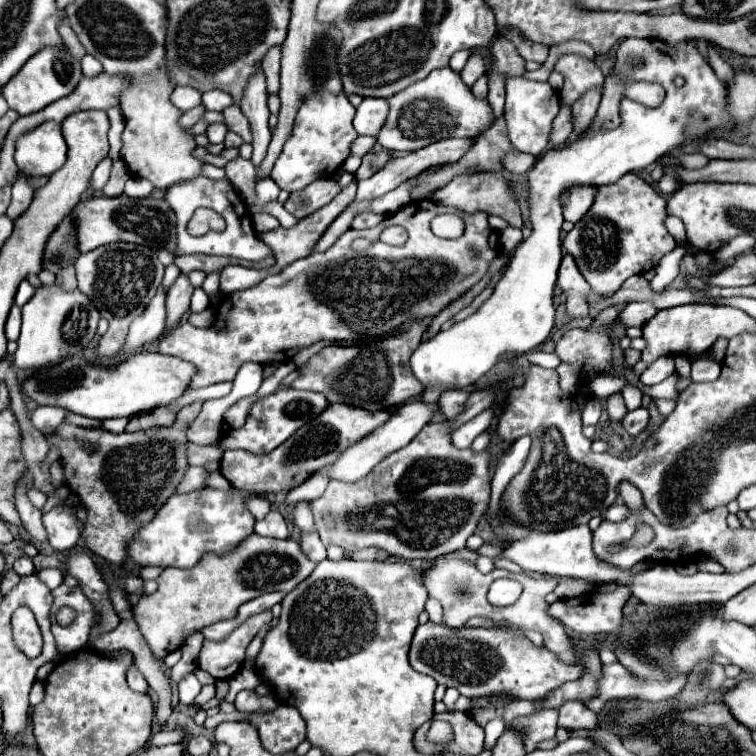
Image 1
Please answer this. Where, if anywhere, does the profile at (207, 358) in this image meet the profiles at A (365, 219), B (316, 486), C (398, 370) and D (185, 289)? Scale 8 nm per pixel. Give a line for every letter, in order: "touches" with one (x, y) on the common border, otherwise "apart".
A: touches (369, 227)
B: apart
C: touches (398, 330)
D: touches (177, 327)

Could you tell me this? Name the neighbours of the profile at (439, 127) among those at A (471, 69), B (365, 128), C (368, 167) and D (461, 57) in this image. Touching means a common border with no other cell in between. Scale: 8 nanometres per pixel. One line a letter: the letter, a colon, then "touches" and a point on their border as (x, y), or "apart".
A: touches (463, 81)
B: touches (385, 119)
C: touches (387, 151)
D: touches (453, 69)

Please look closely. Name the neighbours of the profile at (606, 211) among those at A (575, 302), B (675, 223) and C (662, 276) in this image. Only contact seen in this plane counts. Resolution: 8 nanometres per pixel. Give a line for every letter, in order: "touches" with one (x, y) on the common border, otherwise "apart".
A: touches (581, 273)
B: touches (668, 231)
C: touches (664, 256)

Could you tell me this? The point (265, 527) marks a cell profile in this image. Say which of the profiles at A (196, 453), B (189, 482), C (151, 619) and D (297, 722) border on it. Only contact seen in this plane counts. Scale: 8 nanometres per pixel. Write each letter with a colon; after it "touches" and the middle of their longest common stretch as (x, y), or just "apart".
A: apart
B: apart
C: touches (270, 536)
D: apart

